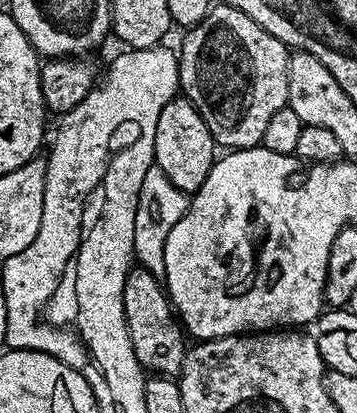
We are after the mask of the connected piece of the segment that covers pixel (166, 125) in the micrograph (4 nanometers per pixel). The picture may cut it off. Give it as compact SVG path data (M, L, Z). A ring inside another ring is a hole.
M176 95L173 101L163 102L160 105L160 113L154 119L154 128L150 133L150 153L154 158L155 168L160 169L162 175L166 175L166 179L170 179L174 187L178 187L178 191L191 195L199 191L202 183L206 183L206 175L210 175L218 157L218 146L216 140L212 138L210 127L206 127L202 115L198 115L194 103L190 103L183 95Z

